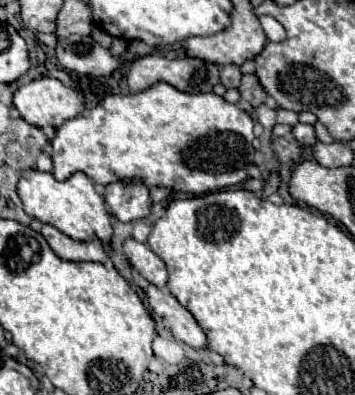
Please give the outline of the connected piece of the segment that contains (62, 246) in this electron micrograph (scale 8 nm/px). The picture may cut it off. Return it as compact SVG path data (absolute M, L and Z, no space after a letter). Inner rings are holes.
M43 224L41 234L45 236L51 250L61 260L67 260L67 262L101 262L103 266L111 266L111 256L107 254L107 250L103 248L103 244L99 240L77 242L77 240L71 240L69 236L61 234L51 224Z

